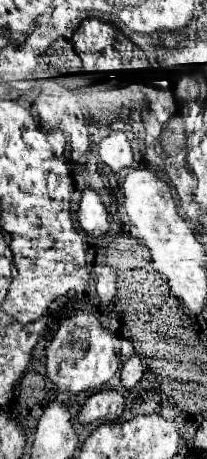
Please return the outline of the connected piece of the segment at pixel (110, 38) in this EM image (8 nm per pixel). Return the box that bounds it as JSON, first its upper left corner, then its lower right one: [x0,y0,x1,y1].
[72,18,150,74]

